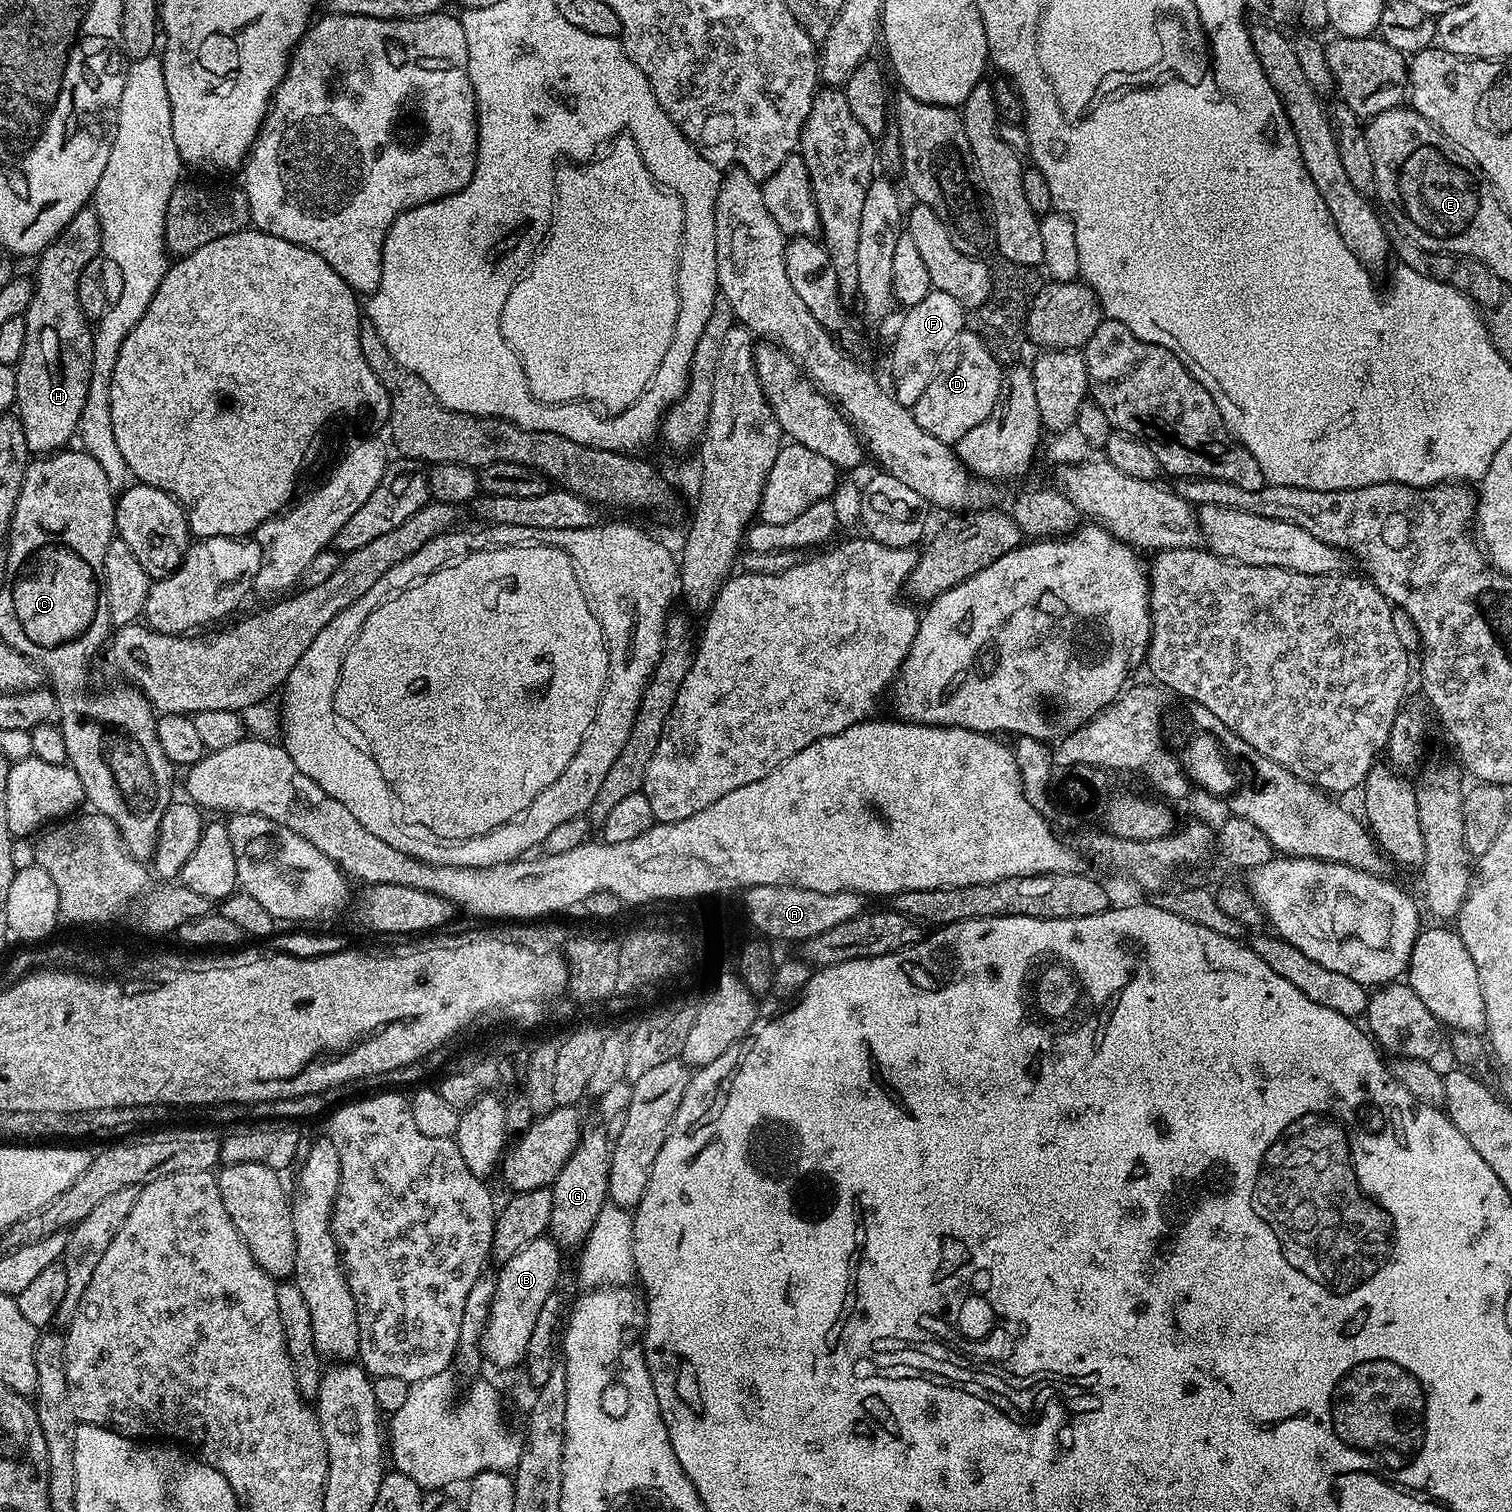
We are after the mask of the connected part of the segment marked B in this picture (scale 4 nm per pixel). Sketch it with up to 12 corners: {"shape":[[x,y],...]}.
{"shape":[[530,1242],[499,1265],[480,1339],[496,1368],[523,1365],[561,1249]]}

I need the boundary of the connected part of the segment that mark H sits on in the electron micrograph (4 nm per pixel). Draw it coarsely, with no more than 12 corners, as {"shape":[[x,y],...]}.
{"shape":[[95,207],[39,253],[15,365],[28,451],[77,435],[92,373],[78,278]]}

